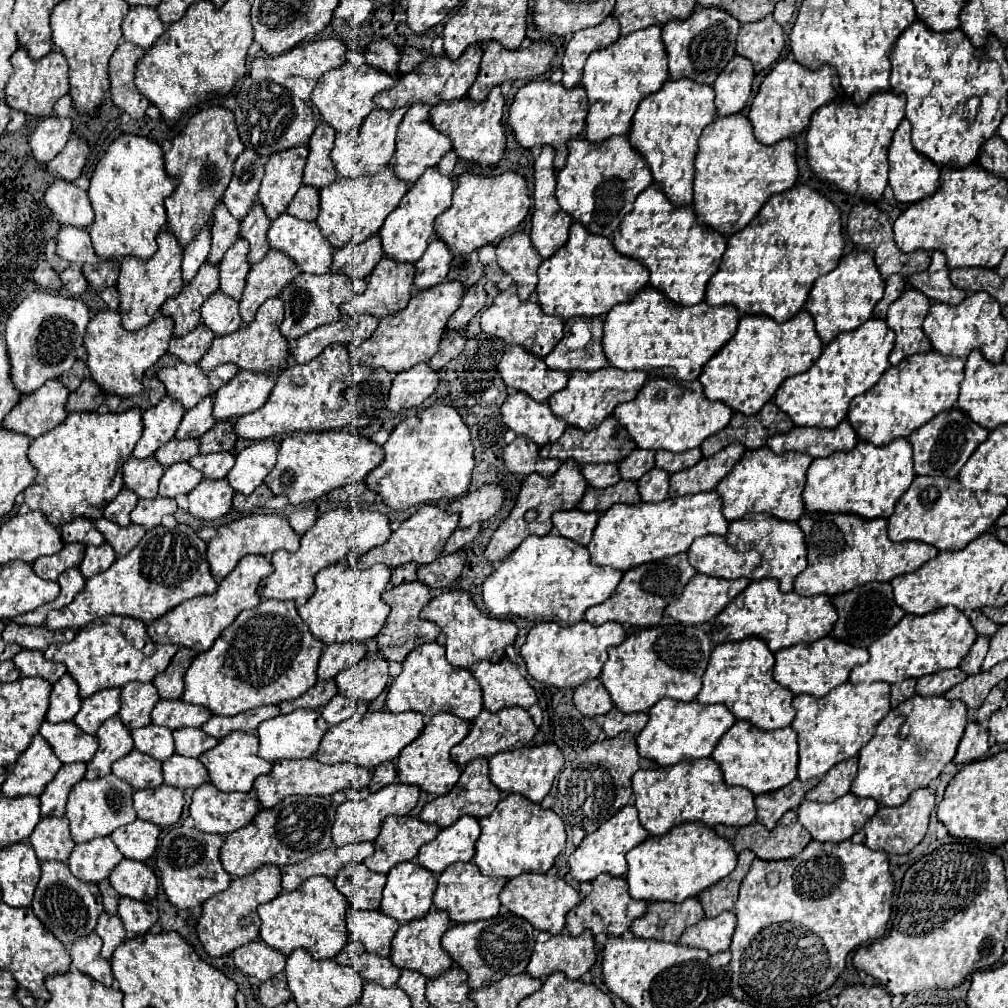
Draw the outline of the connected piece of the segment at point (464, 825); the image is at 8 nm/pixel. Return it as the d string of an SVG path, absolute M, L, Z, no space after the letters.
M460 816L452 826L424 844L418 852L418 864L434 874L440 874L454 862L468 862L474 856L474 846L480 838L480 826L474 816Z

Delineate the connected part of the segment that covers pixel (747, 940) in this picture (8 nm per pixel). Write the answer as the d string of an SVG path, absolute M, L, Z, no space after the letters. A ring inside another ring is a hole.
M812 840L798 856L794 856L790 860L760 860L760 858L756 858L752 862L750 872L746 874L746 878L740 884L740 896L738 896L738 902L734 906L736 916L738 916L738 926L736 926L732 944L730 944L730 952L732 952L730 968L734 974L740 976L740 986L750 994L750 998L754 998L756 1002L768 1004L768 1006L784 1006L786 998L810 998L814 994L820 994L826 988L830 988L836 982L838 974L844 970L848 952L852 952L862 942L878 940L884 936L888 920L890 920L890 912L892 912L892 890L894 890L894 878L888 870L888 854L884 854L880 850L872 850L866 844L854 844L852 840L844 840L840 844ZM772 870L776 870L780 874L780 882L774 888L768 886L768 882L766 882L766 876Z

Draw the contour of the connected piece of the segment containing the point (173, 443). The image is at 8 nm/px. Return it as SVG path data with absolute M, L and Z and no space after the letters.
M172 438L164 446L160 446L154 456L162 466L172 466L178 460L190 460L192 456L198 454L198 450L200 450L200 438L186 438L186 440Z

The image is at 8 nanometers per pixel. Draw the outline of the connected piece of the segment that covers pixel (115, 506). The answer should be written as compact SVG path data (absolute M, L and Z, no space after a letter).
M122 488L118 496L104 508L104 518L116 524L130 524L130 512L136 508L138 496L130 488Z

